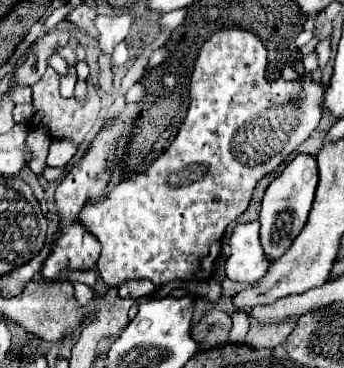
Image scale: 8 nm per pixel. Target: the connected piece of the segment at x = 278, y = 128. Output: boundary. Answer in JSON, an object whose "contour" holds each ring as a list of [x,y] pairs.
{"contour":[[[228,27],[212,35],[202,47],[190,83],[188,115],[170,143],[144,173],[124,179],[102,201],[88,203],[78,221],[84,223],[102,245],[98,271],[106,285],[120,285],[128,279],[150,279],[156,287],[170,281],[204,281],[212,275],[212,265],[220,255],[220,239],[238,215],[248,209],[256,183],[274,171],[322,119],[320,101],[324,91],[318,81],[302,77],[300,83],[264,79],[262,41],[238,27]]]}

